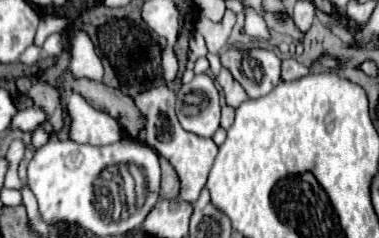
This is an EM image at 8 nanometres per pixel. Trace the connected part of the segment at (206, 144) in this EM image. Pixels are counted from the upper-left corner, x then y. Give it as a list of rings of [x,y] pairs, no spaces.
[[[166,86],[150,88],[134,98],[134,104],[144,118],[144,128],[140,128],[138,140],[144,142],[146,146],[154,148],[162,158],[166,158],[172,164],[172,168],[176,170],[176,174],[180,178],[180,198],[194,204],[198,200],[202,188],[206,186],[208,174],[210,174],[212,164],[218,154],[218,146],[210,138],[196,138],[196,134],[188,134],[176,120],[174,102],[176,102],[176,96]]]

